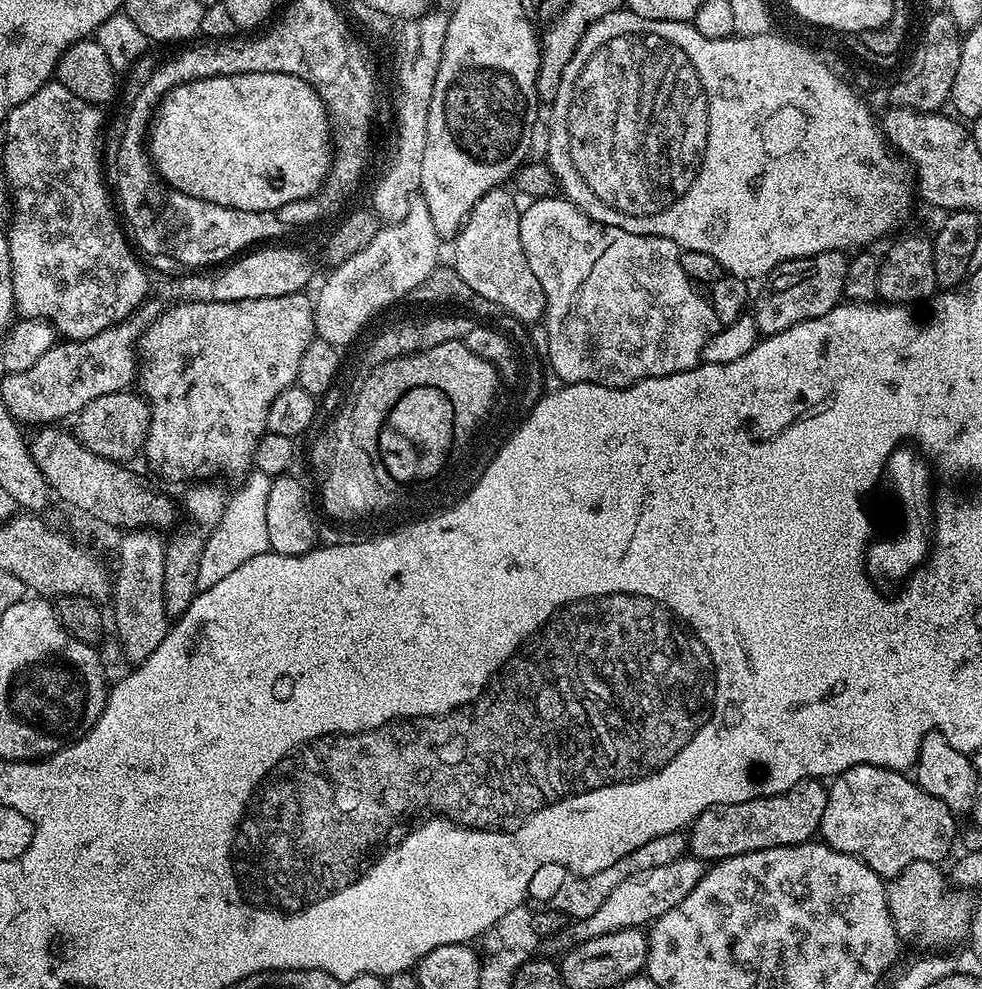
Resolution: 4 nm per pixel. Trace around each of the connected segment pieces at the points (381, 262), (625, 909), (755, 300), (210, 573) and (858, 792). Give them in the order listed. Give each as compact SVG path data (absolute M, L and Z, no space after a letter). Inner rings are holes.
M413 198L409 202L408 213L400 222L385 224L380 230L373 231L372 240L364 249L327 273L332 284L327 284L328 288L319 285L324 296L315 293L315 335L328 344L341 346L350 343L367 326L371 316L378 315L395 300L407 297L414 286L421 284L438 267L438 237L430 222L430 210L426 210L422 198Z
M681 858L666 866L647 868L645 872L626 878L626 882L618 882L618 886L610 890L606 902L602 902L602 906L598 906L594 914L590 914L584 920L575 921L575 939L577 941L589 940L598 938L602 934L610 934L614 930L651 925L653 920L666 914L666 910L672 910L704 877L705 871L705 861Z
M837 250L835 252L823 252L817 256L811 258L805 258L802 260L784 260L781 264L775 264L771 272L767 273L766 281L768 280L768 285L765 286L764 292L760 292L751 297L750 300L750 315L752 321L756 324L756 331L761 337L765 336L777 336L782 330L790 330L790 326L795 324L801 324L803 320L813 320L818 318L822 314L826 314L830 311L831 308L835 308L837 304L841 303L843 288L844 288L844 279L846 278L846 270L848 269L849 257L845 255L843 251Z
M255 470L249 471L243 480L244 488L237 490L237 498L260 503L256 504L256 508L235 508L232 502L225 503L222 522L218 522L216 529L208 534L208 539L204 542L196 567L196 592L204 592L214 586L214 582L222 582L230 570L238 570L242 562L250 562L250 558L270 549L270 538L266 534L266 506L262 502L270 494L272 480Z
M859 764L840 773L827 785L826 808L822 810L819 839L842 854L857 856L874 874L885 878L897 876L910 862L943 861L943 856L952 848L952 839L956 836L957 817L941 800L926 794L904 772L895 772L892 768L879 768L869 764Z

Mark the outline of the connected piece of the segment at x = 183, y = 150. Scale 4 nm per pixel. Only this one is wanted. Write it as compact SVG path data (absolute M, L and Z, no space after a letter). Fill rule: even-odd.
M282 73L208 77L170 89L150 121L146 148L167 187L218 206L251 212L275 212L287 203L313 197L332 162L328 113L319 94L302 78Z

